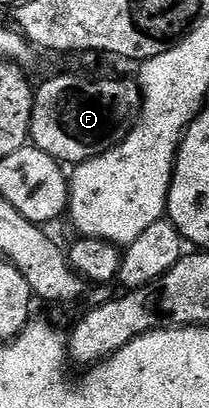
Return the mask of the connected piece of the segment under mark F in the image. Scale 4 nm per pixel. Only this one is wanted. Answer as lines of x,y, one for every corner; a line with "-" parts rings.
55,76
35,88
30,143
64,166
84,164
125,139
137,116
139,85
131,80
90,80
87,76

